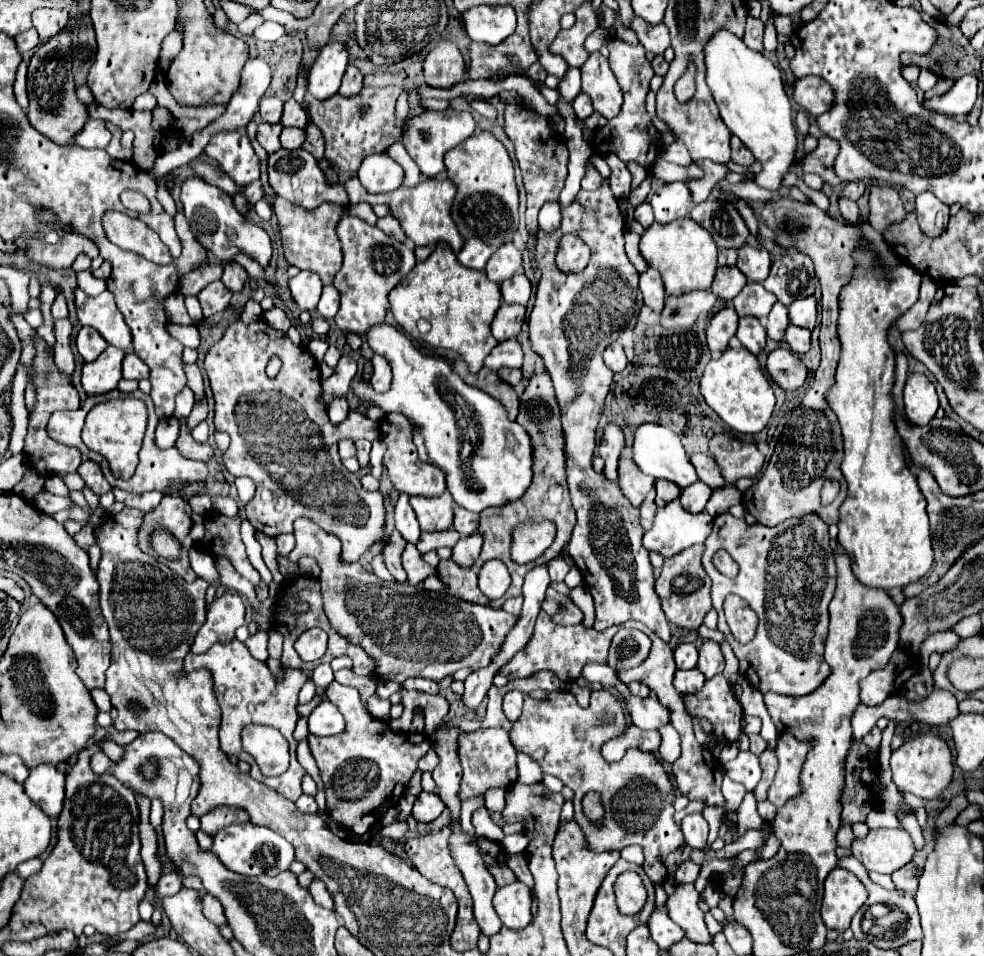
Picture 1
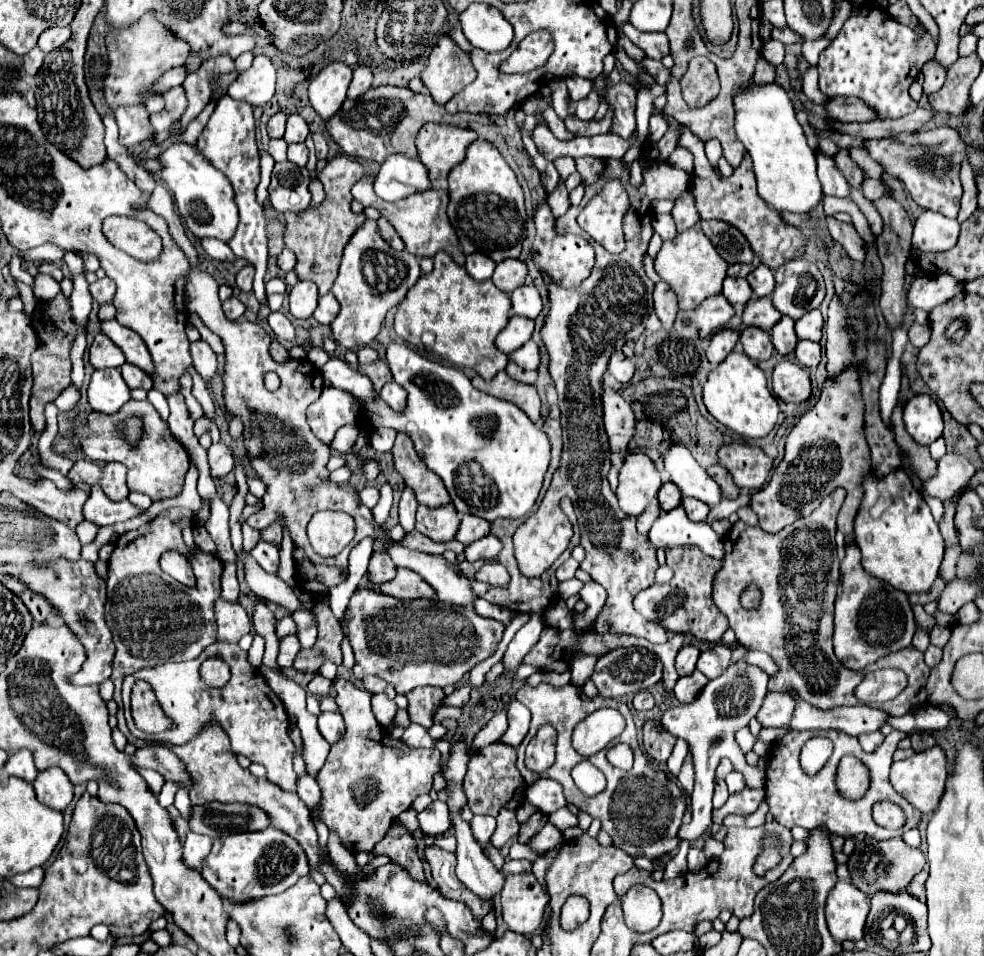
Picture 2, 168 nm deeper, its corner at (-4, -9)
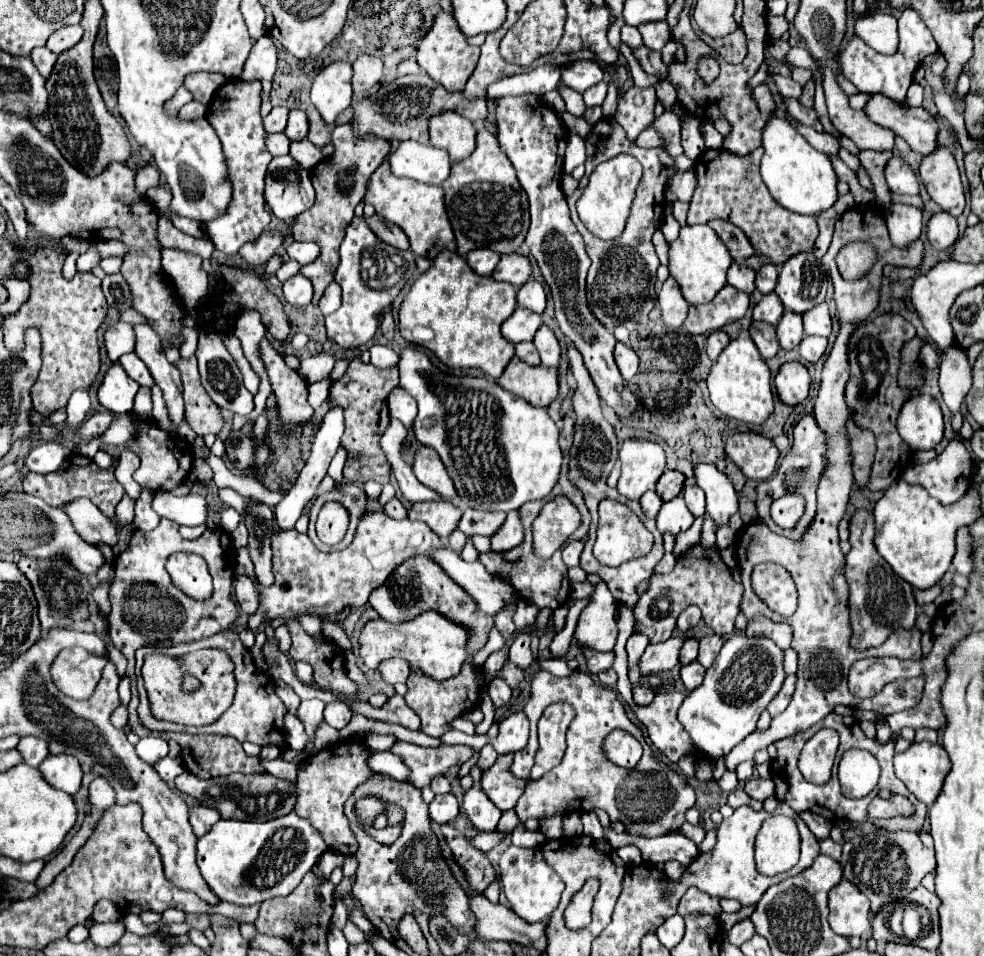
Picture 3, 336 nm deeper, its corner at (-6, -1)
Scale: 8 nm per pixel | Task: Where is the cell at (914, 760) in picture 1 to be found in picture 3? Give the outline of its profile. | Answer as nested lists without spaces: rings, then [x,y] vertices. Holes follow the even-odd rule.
[[[915,742],[909,750],[895,754],[897,778],[927,806],[937,800],[949,770],[951,762],[941,744]]]

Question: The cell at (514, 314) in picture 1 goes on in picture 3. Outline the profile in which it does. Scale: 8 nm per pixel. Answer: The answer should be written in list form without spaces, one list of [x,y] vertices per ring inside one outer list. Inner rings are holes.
[[[517,308],[503,324],[501,324],[501,334],[505,340],[511,344],[519,342],[529,342],[533,340],[537,328],[541,326],[541,316],[535,312],[529,312],[525,308]]]

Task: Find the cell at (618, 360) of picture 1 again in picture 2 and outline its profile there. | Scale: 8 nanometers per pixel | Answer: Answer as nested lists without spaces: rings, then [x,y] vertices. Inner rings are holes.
[[[615,352],[609,358],[609,372],[619,384],[627,384],[633,378],[633,362],[623,352]]]

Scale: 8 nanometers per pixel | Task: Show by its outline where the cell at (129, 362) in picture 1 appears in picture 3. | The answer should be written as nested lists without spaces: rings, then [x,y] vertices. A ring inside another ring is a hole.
[[[131,352],[131,354],[121,356],[121,358],[119,358],[119,364],[125,368],[125,372],[127,372],[137,384],[141,384],[141,386],[153,386],[153,384],[155,384],[149,368],[137,358],[137,354]]]

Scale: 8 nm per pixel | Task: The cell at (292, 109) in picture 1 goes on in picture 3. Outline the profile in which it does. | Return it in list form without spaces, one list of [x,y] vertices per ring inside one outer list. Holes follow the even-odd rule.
[[[291,110],[289,112],[289,122],[287,122],[285,134],[291,140],[303,140],[303,138],[307,138],[307,132],[309,132],[307,114],[303,110]]]

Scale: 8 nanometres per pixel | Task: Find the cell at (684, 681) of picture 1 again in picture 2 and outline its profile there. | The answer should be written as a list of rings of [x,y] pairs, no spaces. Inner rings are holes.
[[[695,670],[691,676],[679,678],[675,688],[673,688],[673,692],[675,692],[677,700],[685,704],[685,702],[695,700],[699,696],[699,692],[705,688],[705,684],[707,684],[707,678],[699,670]]]

